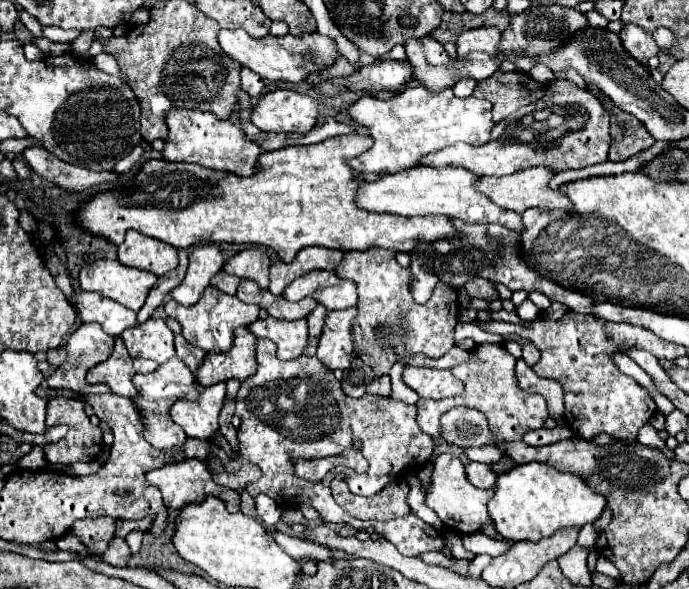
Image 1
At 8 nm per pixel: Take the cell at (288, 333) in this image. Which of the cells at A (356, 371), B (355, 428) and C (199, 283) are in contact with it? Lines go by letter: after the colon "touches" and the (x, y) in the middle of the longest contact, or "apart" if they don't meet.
A: apart
B: touches (276, 349)
C: apart

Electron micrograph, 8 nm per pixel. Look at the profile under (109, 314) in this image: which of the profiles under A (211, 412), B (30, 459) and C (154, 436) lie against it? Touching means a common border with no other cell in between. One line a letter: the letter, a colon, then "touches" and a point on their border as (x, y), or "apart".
A: apart
B: apart
C: apart

